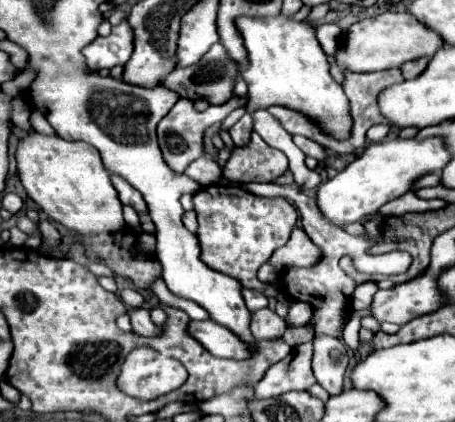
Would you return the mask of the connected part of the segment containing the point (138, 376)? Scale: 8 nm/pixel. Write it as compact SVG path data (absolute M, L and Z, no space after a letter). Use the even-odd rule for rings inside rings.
M142 346L131 350L127 358L123 360L121 372L117 376L117 388L137 400L155 400L167 392L177 390L188 378L185 367L177 360L153 350L150 347Z

